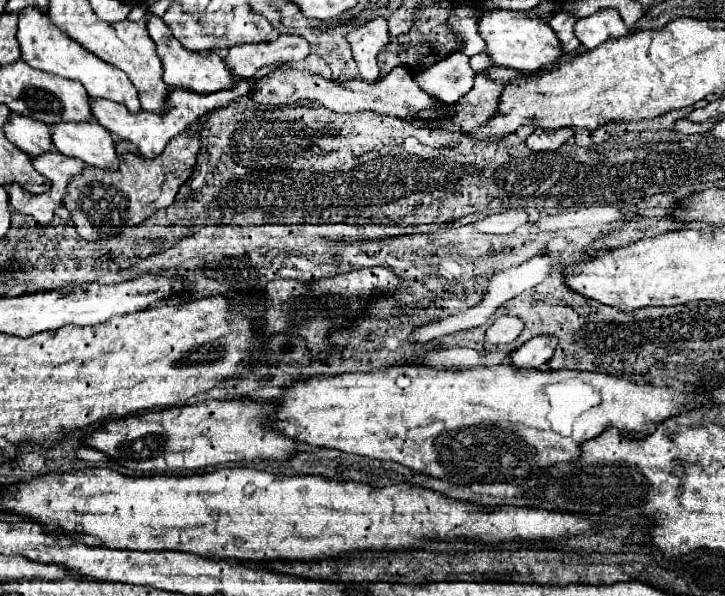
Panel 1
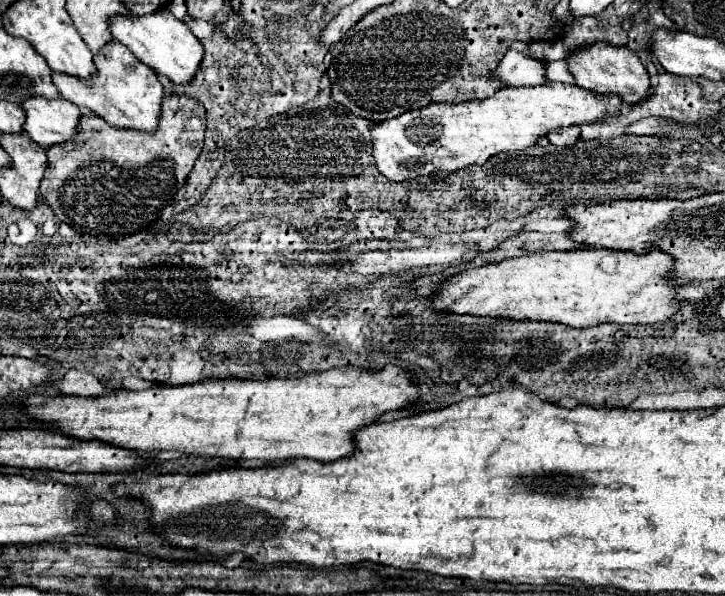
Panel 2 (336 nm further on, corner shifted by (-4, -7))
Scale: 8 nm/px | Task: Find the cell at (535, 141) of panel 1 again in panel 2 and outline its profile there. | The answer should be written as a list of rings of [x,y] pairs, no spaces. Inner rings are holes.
[[[579,126],[547,132],[547,138],[549,138],[549,142],[553,146],[573,146],[577,142],[577,138],[579,138]]]

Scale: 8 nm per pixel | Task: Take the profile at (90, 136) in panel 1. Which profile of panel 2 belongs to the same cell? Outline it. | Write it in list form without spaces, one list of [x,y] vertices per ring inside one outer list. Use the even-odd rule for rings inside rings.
[[[31,96],[23,100],[21,106],[25,110],[23,130],[41,148],[69,140],[75,134],[81,110],[69,100],[47,100],[41,96]]]

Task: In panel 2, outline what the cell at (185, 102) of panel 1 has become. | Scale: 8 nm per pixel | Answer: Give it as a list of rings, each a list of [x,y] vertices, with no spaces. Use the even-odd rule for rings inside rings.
[[[111,40],[97,54],[93,54],[93,62],[97,66],[97,72],[91,78],[77,78],[61,72],[51,74],[51,80],[59,88],[61,98],[77,104],[81,112],[95,112],[111,126],[153,132],[159,122],[161,100],[165,94],[153,70],[137,60],[127,46],[119,46],[117,40]]]

